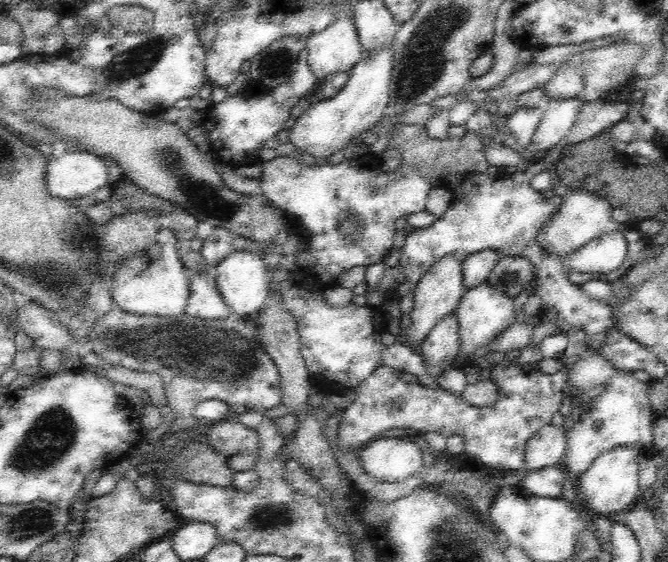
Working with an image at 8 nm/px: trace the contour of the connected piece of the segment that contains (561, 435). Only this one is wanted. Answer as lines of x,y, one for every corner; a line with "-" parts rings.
547,424
533,432
524,452
524,467
537,471
550,465
561,464
567,447
564,425

